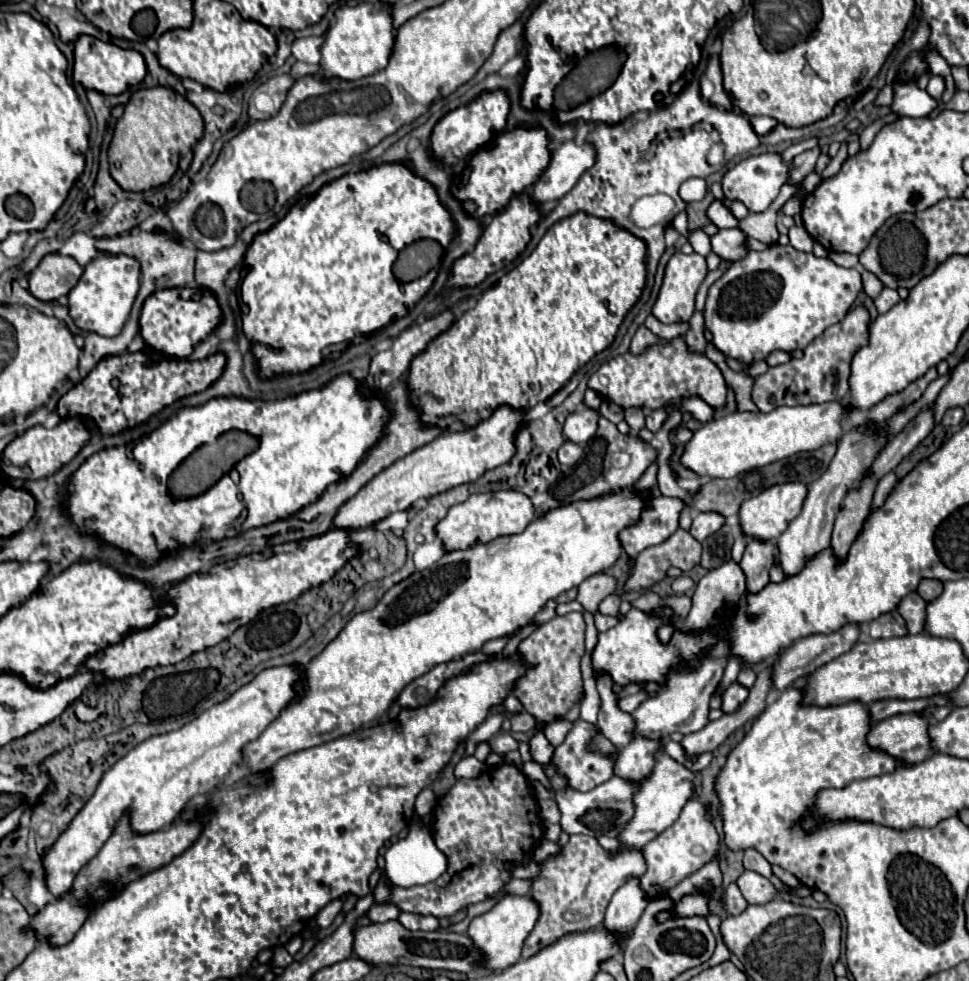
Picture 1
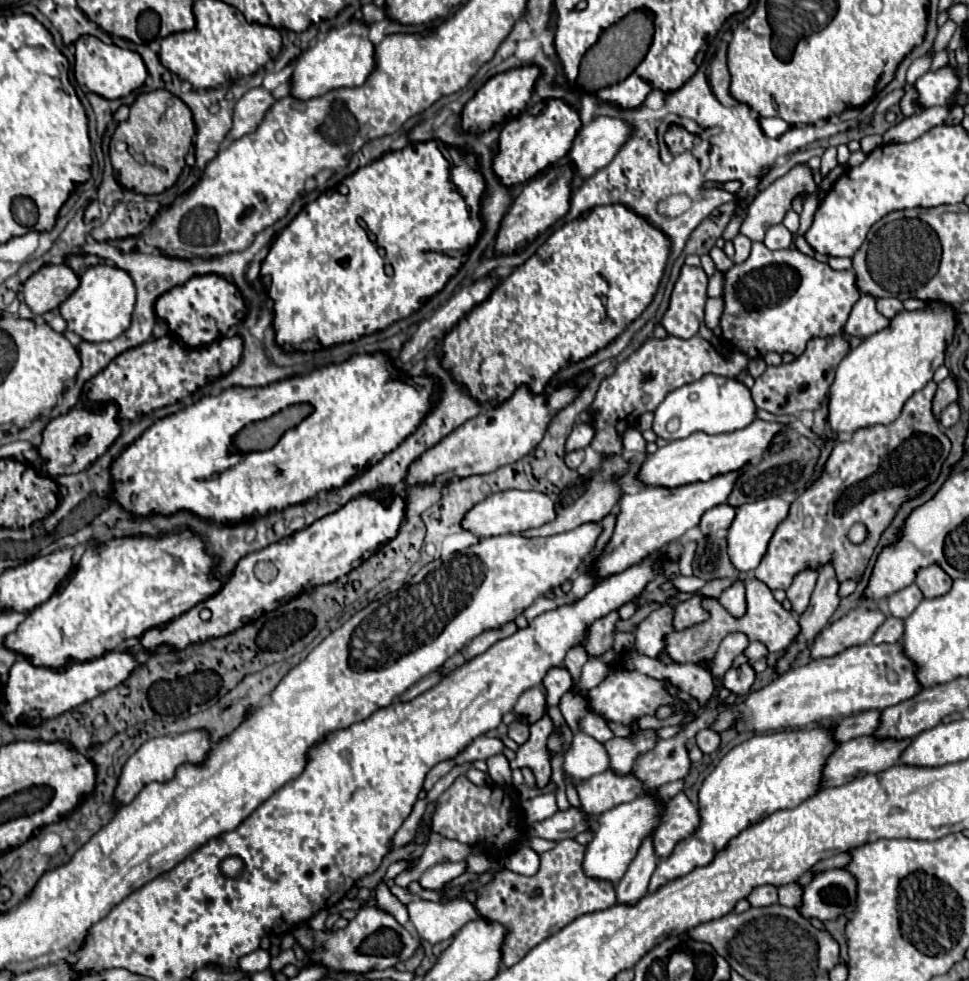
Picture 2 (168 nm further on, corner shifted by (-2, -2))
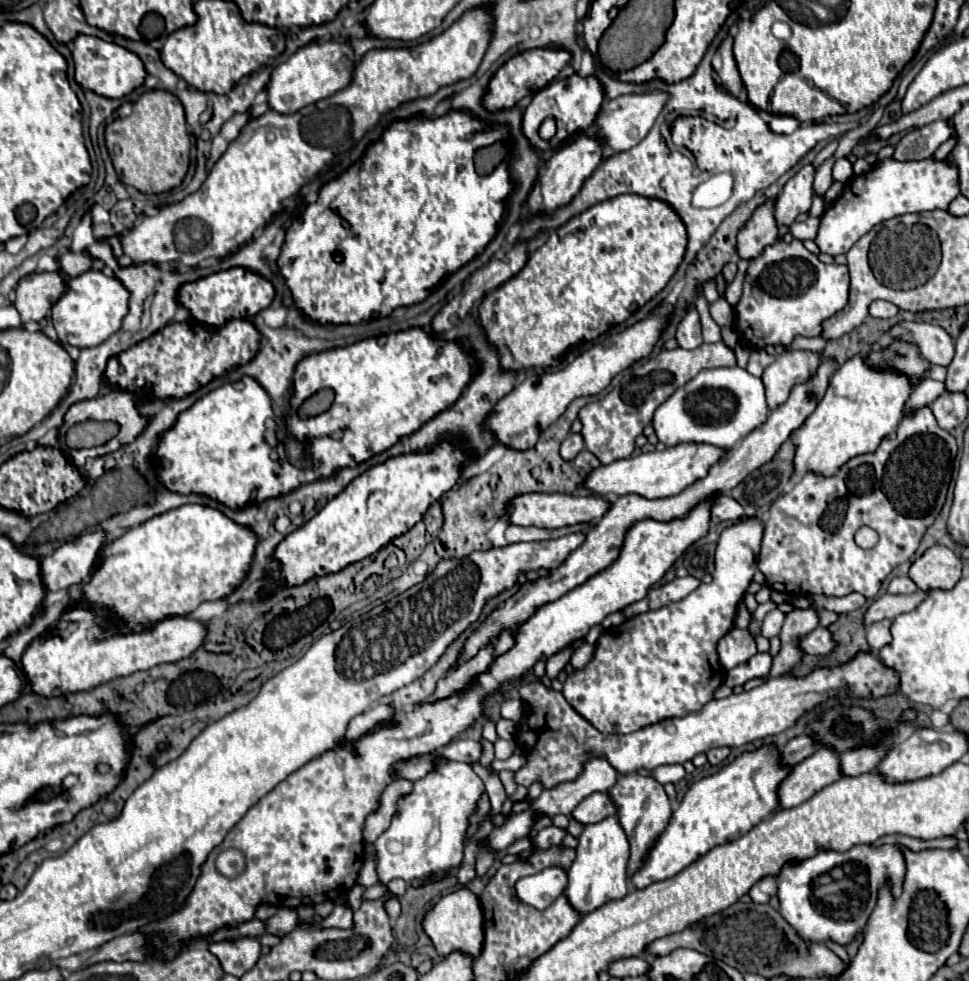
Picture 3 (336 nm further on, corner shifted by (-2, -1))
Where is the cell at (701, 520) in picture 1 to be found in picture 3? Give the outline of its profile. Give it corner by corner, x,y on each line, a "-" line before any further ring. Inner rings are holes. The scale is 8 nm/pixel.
721,495
711,505
711,521
713,523
735,521
741,517
743,517
743,507
731,495

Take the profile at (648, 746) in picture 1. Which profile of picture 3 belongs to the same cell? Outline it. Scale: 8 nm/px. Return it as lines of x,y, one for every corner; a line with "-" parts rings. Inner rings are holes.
601,791
601,793
591,793
589,797
585,797
585,801
581,801
575,809
573,809
573,817
583,823
597,823
609,815
617,813
617,805
613,805
613,801
609,801
609,793

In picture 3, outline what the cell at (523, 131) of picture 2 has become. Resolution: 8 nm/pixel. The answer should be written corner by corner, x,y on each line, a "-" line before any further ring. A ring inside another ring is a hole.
575,73
571,77
559,77
553,83
549,83
547,87
543,87
543,89
539,89
539,91
533,93
531,103
523,111
521,131
523,131
523,135
527,137
527,141
531,143
533,149
537,149
537,151
549,151
549,149
553,149
553,147
569,141
569,137
575,137
577,133
581,133
581,129
589,131
591,125
593,125
593,121
595,121
595,117
597,117
597,113
599,113
601,103
603,103
603,85
595,77
583,79
583,77
575,75
-
547,117
553,117
555,123
557,123
557,135
551,141
543,141
537,135
539,125

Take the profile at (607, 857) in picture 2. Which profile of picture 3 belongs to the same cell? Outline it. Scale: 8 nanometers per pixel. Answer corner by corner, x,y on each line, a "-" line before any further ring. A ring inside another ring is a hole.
605,817
597,825
587,825
579,837
577,857
569,869
569,883
565,895
569,897
571,905
581,913
587,915
589,911
605,905
613,899
623,899
627,889
627,861
629,861
629,841
617,817

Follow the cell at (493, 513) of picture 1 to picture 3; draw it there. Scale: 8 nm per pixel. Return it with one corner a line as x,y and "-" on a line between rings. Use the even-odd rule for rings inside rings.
523,493
513,497
513,501
507,503
505,517
511,525
519,527
547,527
547,529
557,529
565,525
575,525
575,523
597,523
603,513
609,509
609,505
603,499
595,497
577,497
577,495
567,495
567,493

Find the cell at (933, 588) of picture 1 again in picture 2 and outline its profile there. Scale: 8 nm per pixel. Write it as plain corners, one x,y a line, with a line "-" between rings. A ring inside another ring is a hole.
931,564
917,572
915,584
919,586
919,590
923,592
925,598
937,598
951,590
953,580
945,574
945,570
939,564

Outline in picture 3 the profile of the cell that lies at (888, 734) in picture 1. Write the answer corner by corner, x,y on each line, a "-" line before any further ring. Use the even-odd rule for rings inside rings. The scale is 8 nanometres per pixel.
821,747
805,761
797,763
791,775
779,787
779,801
783,809
797,807
809,797
813,797
823,787
841,779
839,753

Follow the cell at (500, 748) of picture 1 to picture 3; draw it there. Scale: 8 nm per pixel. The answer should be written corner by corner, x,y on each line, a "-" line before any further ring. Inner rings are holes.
455,739
441,749
441,757
445,761
461,761
461,763
479,761
481,753
483,753
481,743
473,739

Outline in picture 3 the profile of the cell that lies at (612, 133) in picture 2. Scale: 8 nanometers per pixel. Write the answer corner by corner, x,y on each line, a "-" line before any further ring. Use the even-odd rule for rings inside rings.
651,91
645,95
623,95
617,99
603,101
601,111
595,119
595,133
597,137
601,137
601,141
605,141
605,147
613,149
613,153
627,151
635,147
649,133
665,101
667,101
667,93
663,91

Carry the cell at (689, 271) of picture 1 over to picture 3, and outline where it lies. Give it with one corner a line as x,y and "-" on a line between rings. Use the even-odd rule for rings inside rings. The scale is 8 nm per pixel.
687,303
687,315
681,319
675,339
683,349
695,349
703,343
701,339
701,321
693,303

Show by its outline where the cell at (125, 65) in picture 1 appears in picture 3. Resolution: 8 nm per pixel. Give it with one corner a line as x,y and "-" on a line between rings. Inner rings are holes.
79,35
73,41
73,61
75,61
75,81
83,89
95,91
97,95
103,95
109,99
119,99
129,95
133,89
143,85
147,75
141,59
135,53
115,43
107,43
99,37
89,37
89,35

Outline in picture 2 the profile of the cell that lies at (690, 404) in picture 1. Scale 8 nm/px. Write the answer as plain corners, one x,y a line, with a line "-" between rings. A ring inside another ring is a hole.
705,374
701,380
685,384
681,388
669,392
667,398
655,410
653,432
663,440
675,440
675,434
667,432
667,422
671,418
683,420
683,430
679,430
679,438
687,438
693,432
723,434
723,432
735,432
735,430
747,428
757,418
757,406
751,398
751,390
743,382
739,382
737,378
-
691,394
697,394
699,398
691,400
689,398

